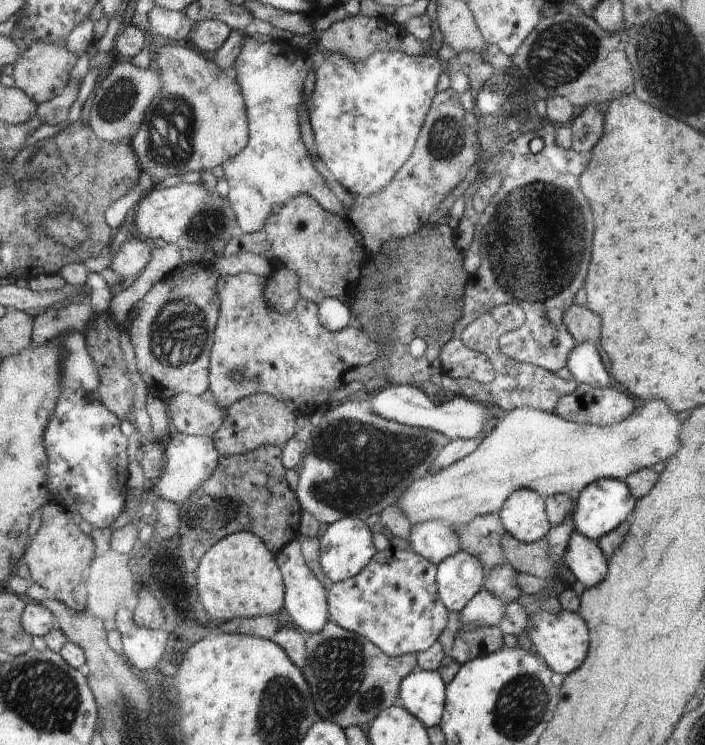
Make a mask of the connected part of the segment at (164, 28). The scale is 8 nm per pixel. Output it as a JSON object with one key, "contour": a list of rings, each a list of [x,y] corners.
{"contour":[[[157,5],[150,10],[150,31],[159,39],[171,43],[186,43],[194,30],[194,23],[184,12],[169,11]]]}

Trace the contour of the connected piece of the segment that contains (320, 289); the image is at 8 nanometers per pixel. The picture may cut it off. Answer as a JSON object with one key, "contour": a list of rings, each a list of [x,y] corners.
{"contour":[[[302,195],[287,203],[277,213],[273,213],[265,223],[264,229],[256,233],[235,233],[223,255],[230,257],[237,252],[247,252],[263,256],[266,251],[272,252],[274,263],[296,272],[300,276],[300,294],[306,301],[320,305],[326,298],[339,299],[348,309],[353,304],[356,280],[361,276],[361,268],[366,253],[355,242],[354,236],[349,234],[345,221],[341,215],[334,215],[324,211],[312,198]]]}

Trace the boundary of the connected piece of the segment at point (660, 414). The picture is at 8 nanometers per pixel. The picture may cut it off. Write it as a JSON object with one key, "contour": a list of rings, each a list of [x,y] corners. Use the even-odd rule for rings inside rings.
{"contour":[[[662,400],[648,401],[638,406],[637,411],[625,420],[609,426],[593,426],[566,421],[554,413],[533,410],[532,407],[519,406],[511,412],[502,413],[481,444],[464,459],[454,462],[434,475],[426,474],[411,483],[396,504],[405,513],[404,518],[412,526],[425,521],[436,520],[444,524],[468,525],[482,514],[499,513],[508,501],[510,494],[519,489],[534,490],[542,497],[566,494],[580,496],[595,481],[615,479],[625,482],[630,474],[640,468],[652,468],[656,462],[664,462],[678,452],[680,422],[672,416],[672,407]]]}

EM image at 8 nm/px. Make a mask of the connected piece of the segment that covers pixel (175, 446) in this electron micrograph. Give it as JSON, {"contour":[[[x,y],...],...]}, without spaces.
{"contour":[[[183,433],[174,434],[168,440],[166,448],[164,448],[162,474],[151,488],[153,498],[160,496],[164,500],[182,506],[212,476],[220,458],[219,453],[214,447],[213,440],[209,437]]]}

